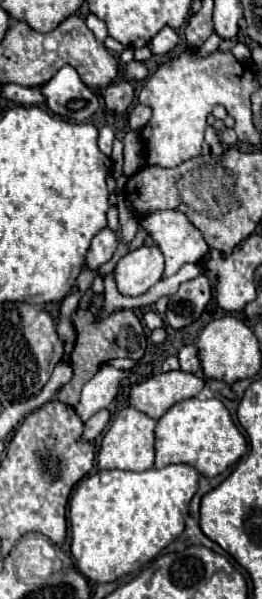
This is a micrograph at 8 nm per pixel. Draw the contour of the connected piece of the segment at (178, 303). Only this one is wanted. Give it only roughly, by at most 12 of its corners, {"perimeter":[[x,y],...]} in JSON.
{"perimeter":[[204,273],[170,295],[166,323],[190,325],[210,301]]}

